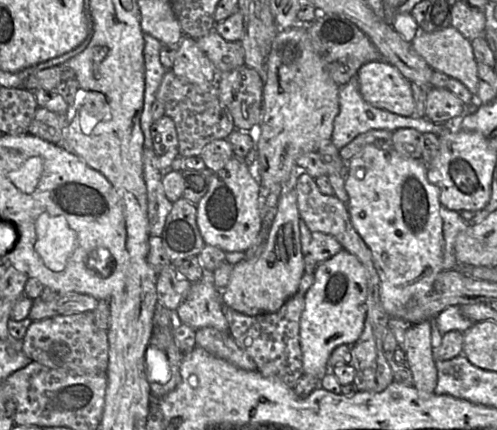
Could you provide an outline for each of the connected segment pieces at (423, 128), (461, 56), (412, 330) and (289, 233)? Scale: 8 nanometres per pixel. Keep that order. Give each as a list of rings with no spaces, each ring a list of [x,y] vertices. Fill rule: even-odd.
[[[353,76],[346,84],[339,88],[339,113],[334,119],[331,142],[337,149],[342,149],[356,136],[369,130],[381,129],[394,132],[400,128],[413,128],[420,133],[434,133],[437,136],[446,129],[444,123],[434,123],[427,118],[413,118],[411,116],[401,116],[389,111],[376,108],[366,102],[359,91],[357,76]]]
[[[419,26],[411,44],[434,71],[461,81],[476,97],[479,87],[477,61],[471,41],[457,29],[449,26],[426,32]]]
[[[431,322],[409,325],[405,331],[403,349],[407,366],[412,372],[413,386],[426,393],[435,393],[438,374],[431,344]]]
[[[296,167],[284,184],[284,193],[279,199],[277,213],[260,256],[253,260],[244,259],[233,266],[229,282],[221,291],[224,306],[249,316],[274,313],[298,292],[305,273],[299,229],[300,215],[295,190],[298,171],[301,170]]]

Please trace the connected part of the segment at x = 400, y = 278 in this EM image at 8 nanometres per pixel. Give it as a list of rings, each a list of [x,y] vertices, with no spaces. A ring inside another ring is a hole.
[[[365,146],[348,161],[345,188],[349,196],[347,208],[351,223],[370,249],[380,280],[379,294],[390,318],[397,318],[397,309],[410,299],[428,294],[437,275],[443,271],[444,237],[438,189],[427,178],[427,165],[421,159],[401,155],[393,147],[382,149]]]

